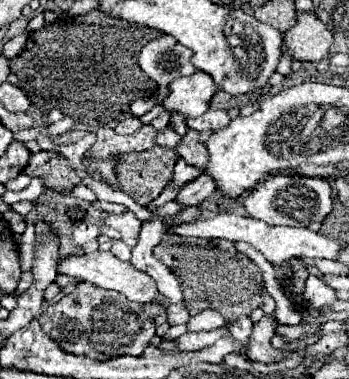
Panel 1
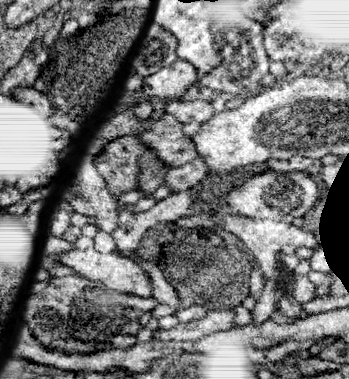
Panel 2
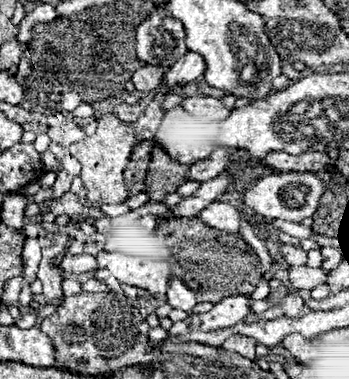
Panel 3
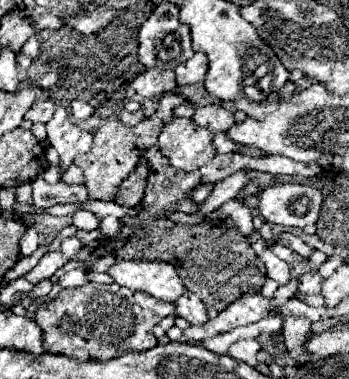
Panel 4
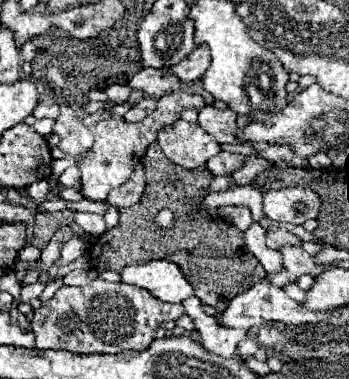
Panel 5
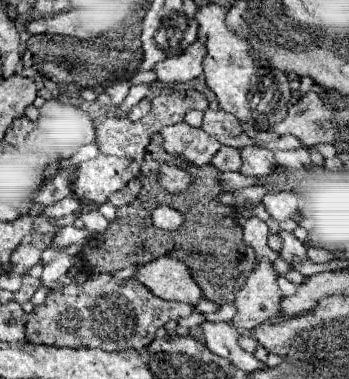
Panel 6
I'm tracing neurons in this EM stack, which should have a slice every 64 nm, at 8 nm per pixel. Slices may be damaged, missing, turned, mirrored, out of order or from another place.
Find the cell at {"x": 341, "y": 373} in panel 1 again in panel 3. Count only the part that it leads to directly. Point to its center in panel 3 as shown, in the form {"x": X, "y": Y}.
{"x": 305, "y": 352}

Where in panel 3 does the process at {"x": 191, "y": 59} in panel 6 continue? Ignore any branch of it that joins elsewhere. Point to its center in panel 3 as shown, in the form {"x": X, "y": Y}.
{"x": 186, "y": 70}

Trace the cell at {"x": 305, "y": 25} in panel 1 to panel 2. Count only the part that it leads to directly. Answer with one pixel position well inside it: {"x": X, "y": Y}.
{"x": 295, "y": 34}

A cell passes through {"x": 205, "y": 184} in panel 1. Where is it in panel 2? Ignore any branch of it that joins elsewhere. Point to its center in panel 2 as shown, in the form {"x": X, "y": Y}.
{"x": 187, "y": 177}

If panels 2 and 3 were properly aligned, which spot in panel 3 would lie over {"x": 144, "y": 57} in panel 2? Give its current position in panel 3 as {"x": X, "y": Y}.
{"x": 155, "y": 55}

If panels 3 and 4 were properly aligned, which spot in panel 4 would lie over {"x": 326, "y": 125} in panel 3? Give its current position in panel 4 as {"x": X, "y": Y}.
{"x": 330, "y": 133}

